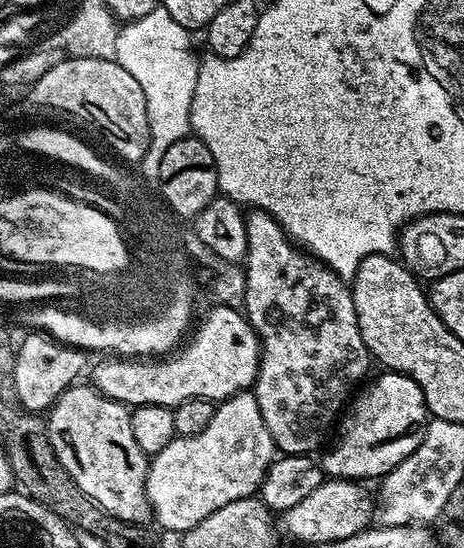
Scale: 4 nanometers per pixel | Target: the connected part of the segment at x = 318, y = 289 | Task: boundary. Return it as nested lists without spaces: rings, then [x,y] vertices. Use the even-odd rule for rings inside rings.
[[[251,211],[246,218],[247,290],[244,291],[241,309],[259,337],[261,356],[253,386],[257,407],[280,454],[311,455],[326,439],[331,424],[333,429],[340,420],[352,396],[351,388],[366,375],[367,368],[373,365],[373,358],[365,347],[365,339],[361,339],[361,327],[357,327],[357,311],[353,307],[350,284],[310,253],[296,247],[287,232],[269,214]]]

